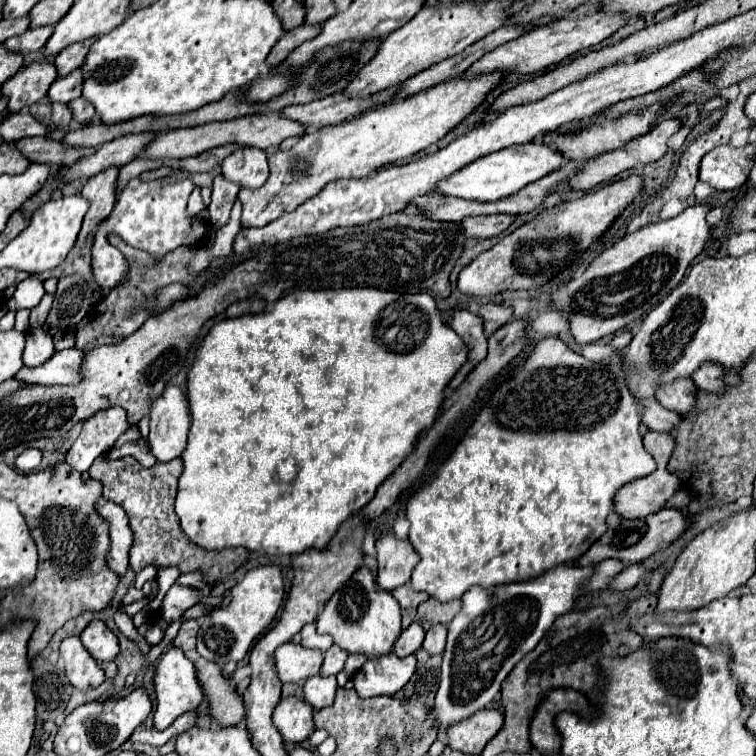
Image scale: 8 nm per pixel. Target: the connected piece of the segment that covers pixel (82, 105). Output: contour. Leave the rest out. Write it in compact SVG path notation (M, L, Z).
M82 97L80 99L74 99L74 101L70 101L68 103L68 107L70 107L70 111L72 111L72 117L74 117L74 121L76 123L90 123L92 119L94 119L94 107L88 103L88 101L84 101Z

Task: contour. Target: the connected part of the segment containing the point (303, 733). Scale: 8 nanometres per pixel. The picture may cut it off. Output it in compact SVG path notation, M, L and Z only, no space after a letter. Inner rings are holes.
M284 697L274 711L274 725L286 743L302 743L314 731L314 709L296 697Z

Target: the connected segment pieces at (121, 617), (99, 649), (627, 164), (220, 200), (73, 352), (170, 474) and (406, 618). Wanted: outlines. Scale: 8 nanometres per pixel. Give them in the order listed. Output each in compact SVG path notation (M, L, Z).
M118 611L114 615L114 622L119 632L137 642L139 649L144 655L150 651L151 646L146 642L144 637L138 633L133 624L132 617L128 616L125 612Z
M94 619L80 635L84 647L90 651L90 655L102 663L102 661L114 661L120 653L118 635L104 623Z
M664 119L660 121L658 125L654 125L646 135L638 137L638 139L632 139L630 143L626 143L624 147L620 149L614 149L614 151L608 151L608 153L602 153L598 155L596 159L588 161L584 165L584 169L580 173L576 173L566 185L572 187L572 189L580 189L580 191L586 191L586 189L592 189L600 183L604 183L606 179L612 179L616 177L618 173L626 171L626 169L634 169L634 167L640 167L640 165L648 165L652 161L658 161L660 157L664 157L668 153L668 139L670 135L674 135L678 129L682 127L682 123L678 119Z
M218 175L214 179L214 185L212 185L212 203L208 205L208 209L210 209L210 223L216 225L218 229L228 223L230 211L234 207L238 191L240 191L240 187L236 183L226 181L222 175Z
M64 349L56 351L52 359L48 359L40 367L22 367L22 371L16 373L16 379L22 379L26 383L36 385L74 385L82 379L82 361L84 351L78 349Z
M98 457L88 469L92 479L102 481L104 497L122 505L130 517L130 527L134 531L134 545L130 549L130 567L140 573L144 567L154 565L156 569L178 567L180 573L200 573L206 583L218 583L220 579L232 575L246 559L248 549L226 549L226 551L206 551L190 541L186 541L178 515L174 511L178 477L182 475L182 457L174 461L160 463L154 467L142 467L134 457L122 457L116 461L104 461Z
M402 585L398 589L392 591L394 599L400 603L400 609L402 609L402 627L408 629L410 623L416 621L416 609L422 601L428 601L428 595L426 593L418 593L414 589L410 589L408 585Z

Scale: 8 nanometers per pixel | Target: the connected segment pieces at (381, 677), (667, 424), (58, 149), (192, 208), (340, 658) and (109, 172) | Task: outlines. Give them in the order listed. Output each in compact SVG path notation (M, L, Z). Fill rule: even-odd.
M394 653L366 661L362 669L354 675L354 689L360 697L396 695L414 675L416 657L408 655L404 659Z
M646 399L642 401L642 421L658 433L670 433L674 429L674 425L678 425L682 417L678 413L668 411L666 407L662 407L656 399Z
M26 137L12 141L12 145L28 157L32 163L48 163L50 167L58 165L70 165L76 159L94 153L96 149L72 149L72 147L62 147L60 141L52 141L46 137Z
M196 187L190 195L190 199L188 199L186 211L190 211L190 215L198 215L202 209L204 209L204 203L202 203L202 197L200 197L200 187Z
M332 645L326 655L324 655L324 663L322 663L322 669L320 669L320 675L322 677L330 677L330 675L338 675L344 667L344 661L346 661L346 651L342 651L338 645Z
M106 169L94 177L90 177L82 187L82 197L90 203L90 209L84 217L82 229L78 233L76 247L82 247L88 239L88 233L94 231L112 211L114 207L114 191L116 191L116 175L118 169Z

